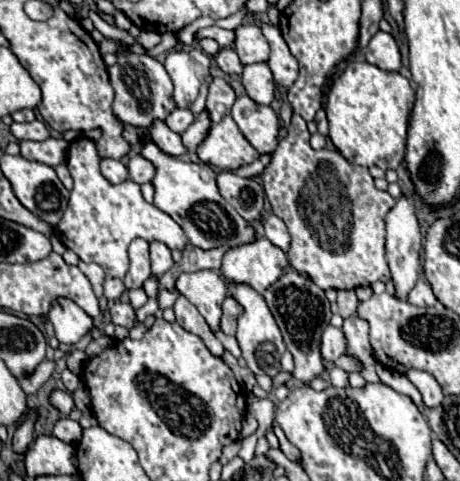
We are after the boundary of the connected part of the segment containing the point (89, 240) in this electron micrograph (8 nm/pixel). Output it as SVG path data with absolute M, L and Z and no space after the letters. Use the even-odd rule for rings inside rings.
M85 136L75 138L69 144L67 162L75 184L69 198L69 208L57 226L57 234L61 242L71 248L83 262L99 264L107 278L123 278L130 265L127 248L135 238L159 240L169 248L183 250L187 238L181 226L163 210L145 202L135 182L125 180L121 184L109 184L109 180L105 180L99 170L101 158L95 142L87 140Z

